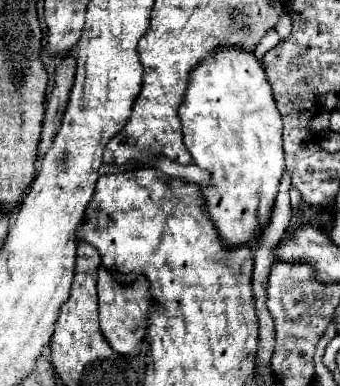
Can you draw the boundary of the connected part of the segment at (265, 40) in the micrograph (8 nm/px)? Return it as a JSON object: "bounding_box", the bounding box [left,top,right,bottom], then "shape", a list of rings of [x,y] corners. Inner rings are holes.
{"bounding_box":[255,30,280,69],"shape":[[[275,30],[268,31],[266,35],[262,38],[262,41],[257,45],[255,49],[255,55],[258,59],[260,65],[263,69],[265,69],[263,56],[264,54],[269,51],[271,48],[275,47],[280,41],[279,35]]]}

